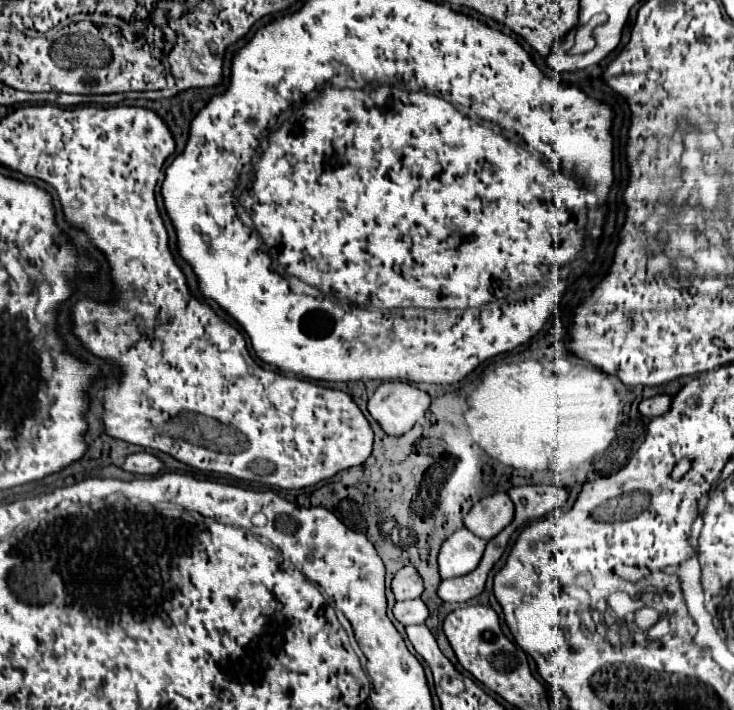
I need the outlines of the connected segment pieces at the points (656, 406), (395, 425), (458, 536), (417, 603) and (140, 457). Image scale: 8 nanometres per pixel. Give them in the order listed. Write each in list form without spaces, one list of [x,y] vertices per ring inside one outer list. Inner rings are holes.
[[[655,395],[655,397],[643,399],[639,403],[639,411],[645,417],[657,417],[657,415],[663,415],[665,411],[669,411],[669,405],[671,405],[669,395]]]
[[[405,381],[381,383],[369,399],[369,413],[387,435],[403,435],[425,417],[431,403],[429,393]]]
[[[465,527],[455,531],[451,537],[447,537],[437,557],[441,579],[461,577],[473,571],[481,561],[485,545],[487,541],[479,539]]]
[[[413,599],[413,601],[395,603],[393,615],[401,625],[417,625],[417,623],[425,623],[429,611],[421,599]]]
[[[135,453],[135,455],[127,455],[119,467],[135,475],[155,475],[163,467],[163,463],[151,453]]]

